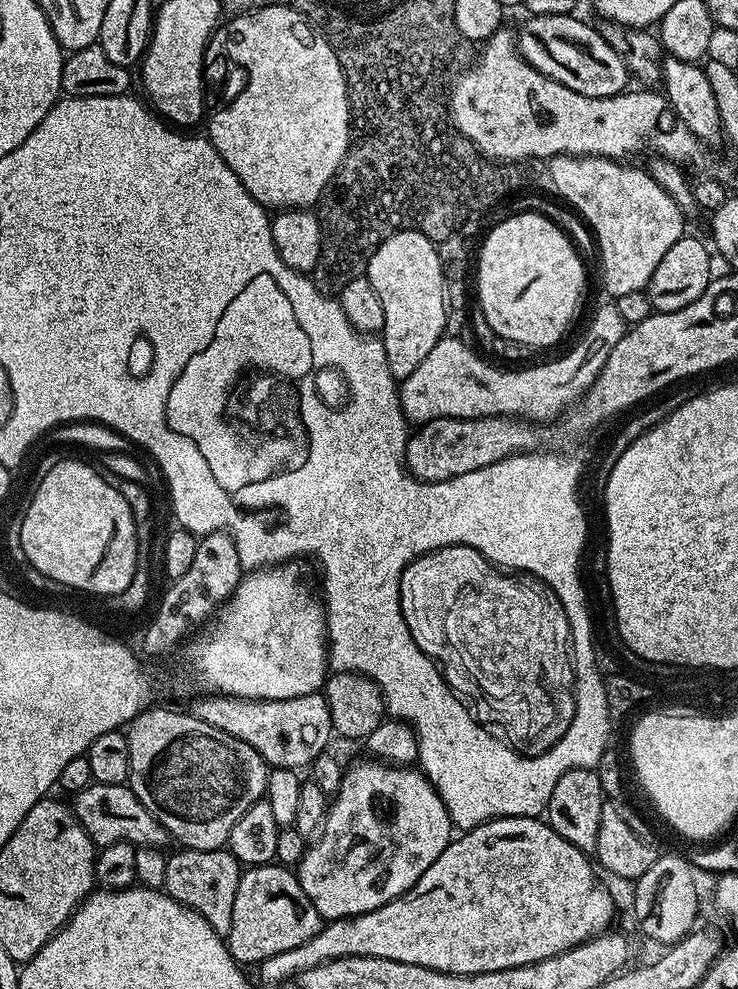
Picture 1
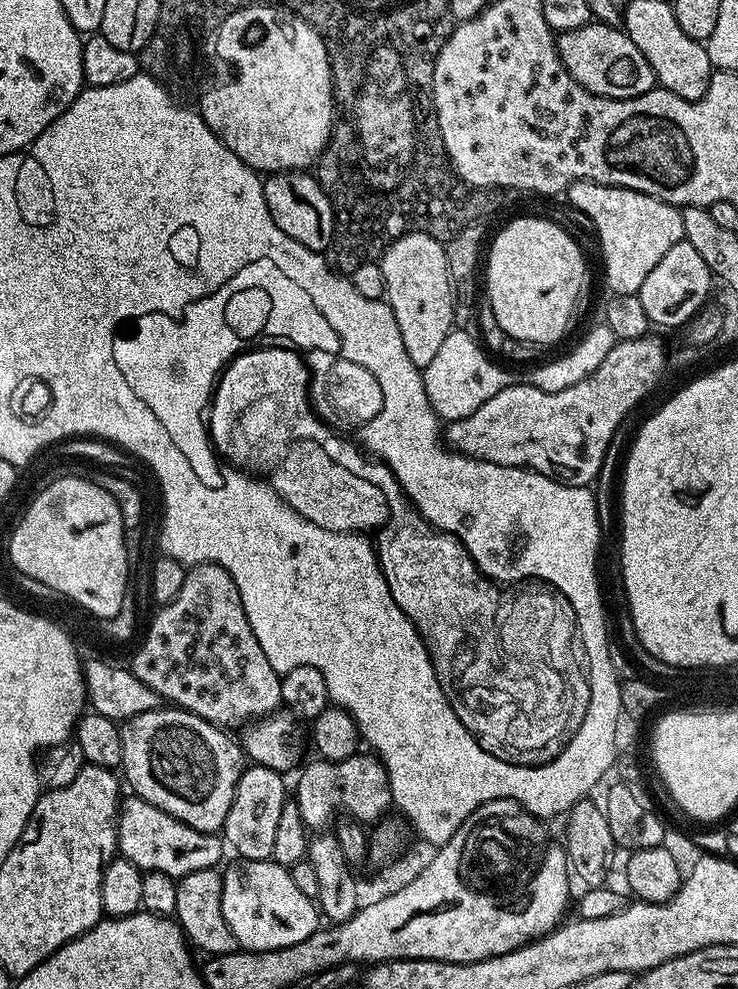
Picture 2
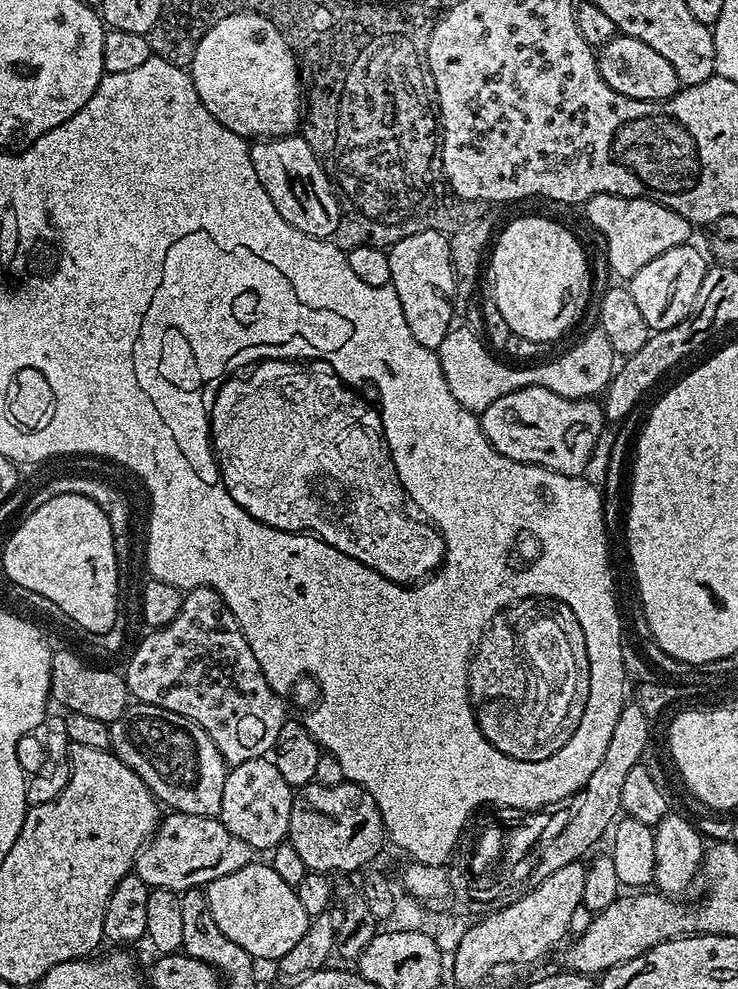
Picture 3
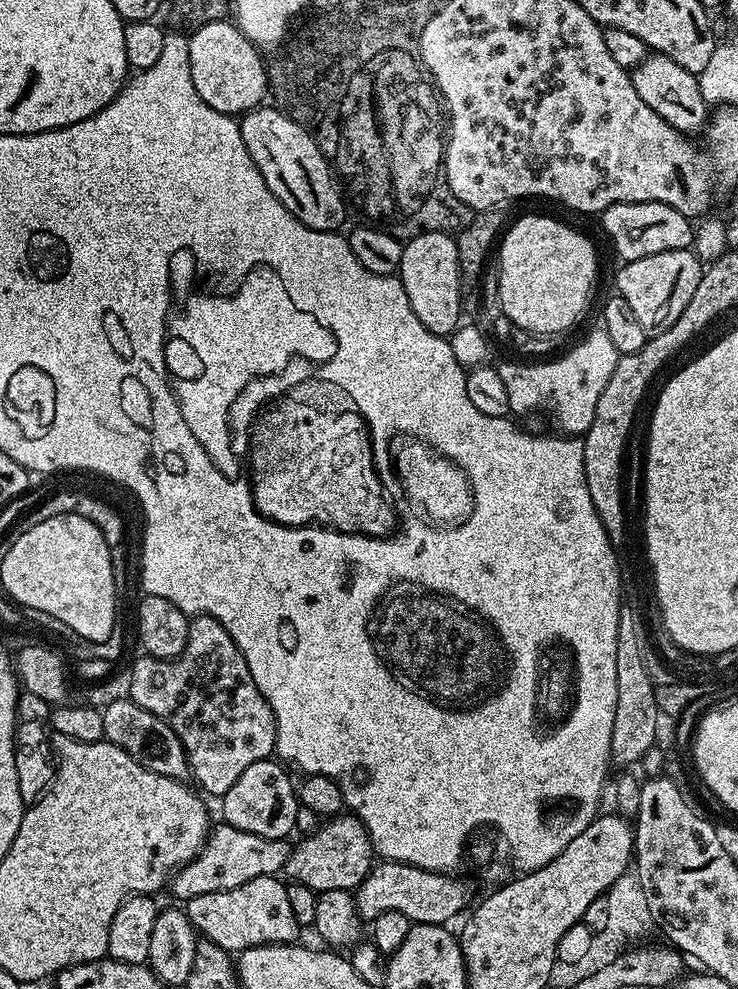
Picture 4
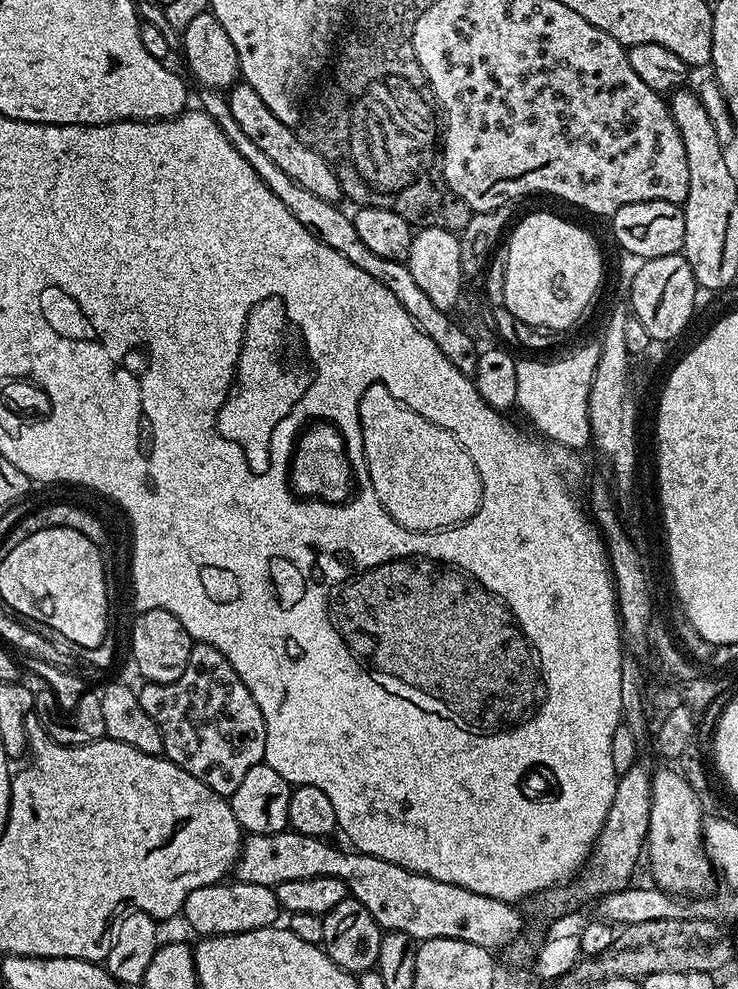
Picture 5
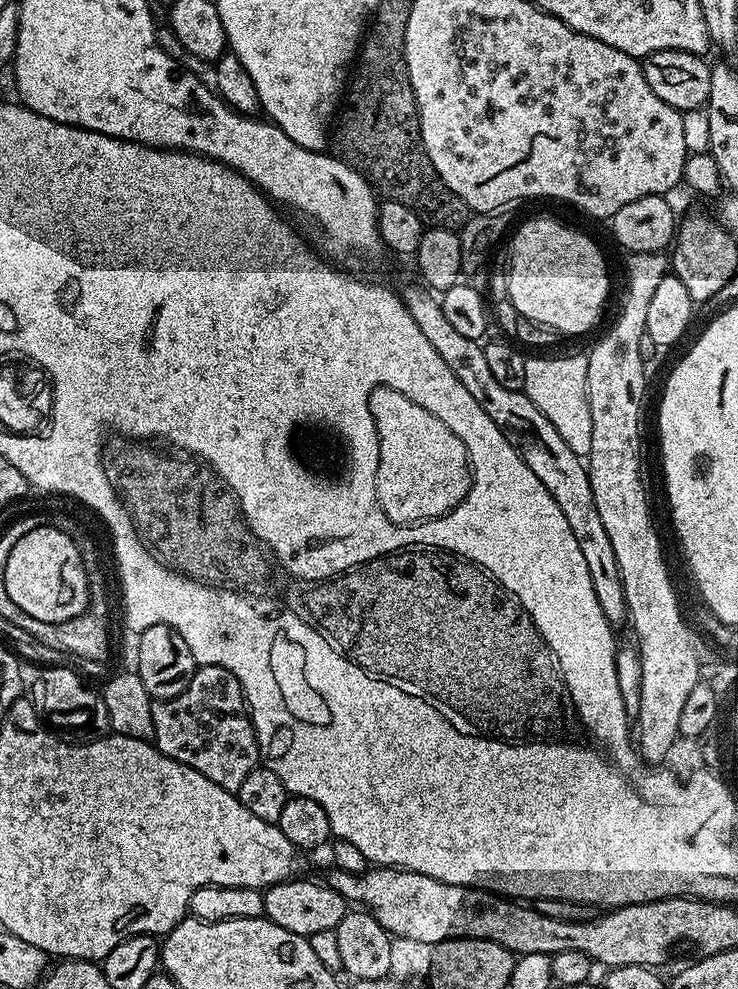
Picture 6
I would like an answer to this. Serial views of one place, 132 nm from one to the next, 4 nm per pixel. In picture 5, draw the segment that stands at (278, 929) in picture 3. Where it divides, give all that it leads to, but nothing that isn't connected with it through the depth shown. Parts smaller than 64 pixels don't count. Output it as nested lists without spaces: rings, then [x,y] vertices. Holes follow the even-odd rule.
[[[241,880],[231,882],[232,884],[228,883],[221,882],[202,886],[186,898],[182,920],[185,920],[197,932],[197,937],[207,938],[209,936],[229,936],[239,932],[253,932],[273,927],[279,921],[276,919],[282,916],[282,909],[276,897],[275,888],[258,886]]]

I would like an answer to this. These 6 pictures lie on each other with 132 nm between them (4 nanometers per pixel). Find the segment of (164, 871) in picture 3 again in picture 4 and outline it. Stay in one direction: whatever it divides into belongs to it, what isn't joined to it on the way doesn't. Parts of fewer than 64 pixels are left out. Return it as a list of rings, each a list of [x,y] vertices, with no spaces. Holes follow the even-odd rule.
[[[223,822],[217,824],[217,828],[215,825],[209,831],[204,849],[175,873],[170,881],[170,889],[172,888],[180,902],[198,898],[198,894],[234,890],[234,886],[242,886],[242,882],[254,882],[254,878],[276,876],[284,871],[284,863],[293,850],[293,845],[287,839],[271,840],[258,834],[243,832]]]

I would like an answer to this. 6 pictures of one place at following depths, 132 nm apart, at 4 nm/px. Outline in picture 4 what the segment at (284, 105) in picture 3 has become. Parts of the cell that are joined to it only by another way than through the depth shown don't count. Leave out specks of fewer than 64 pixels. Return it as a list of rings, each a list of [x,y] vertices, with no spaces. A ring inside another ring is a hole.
[[[222,19],[203,24],[191,33],[188,45],[190,74],[194,74],[194,86],[206,106],[236,118],[265,103],[269,87],[263,58],[235,23]]]

